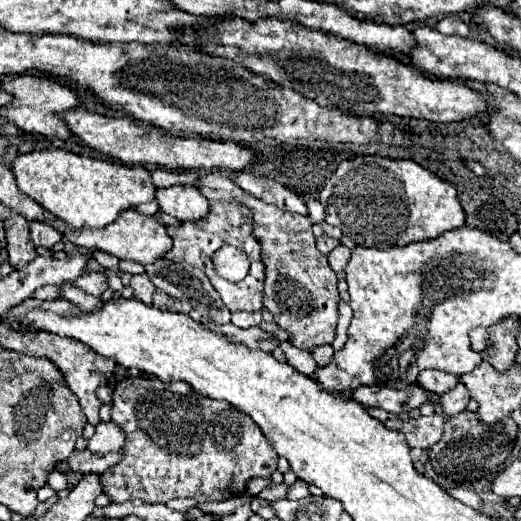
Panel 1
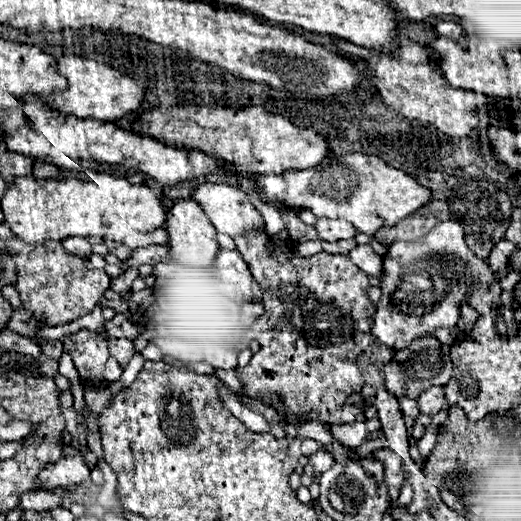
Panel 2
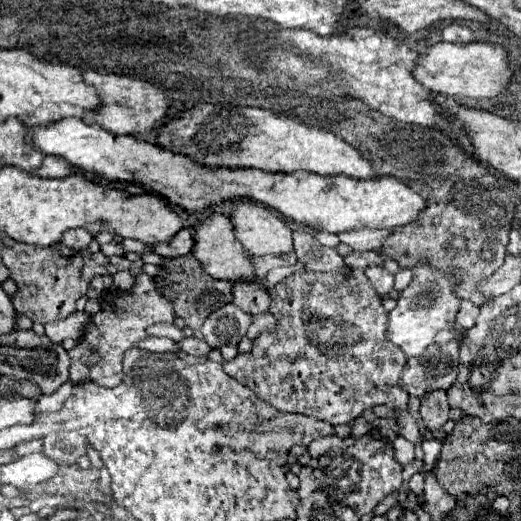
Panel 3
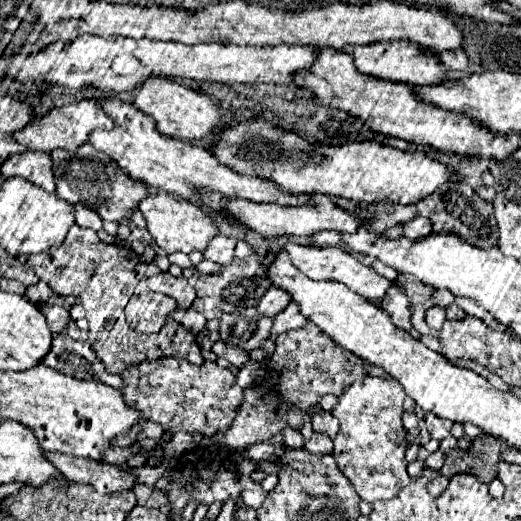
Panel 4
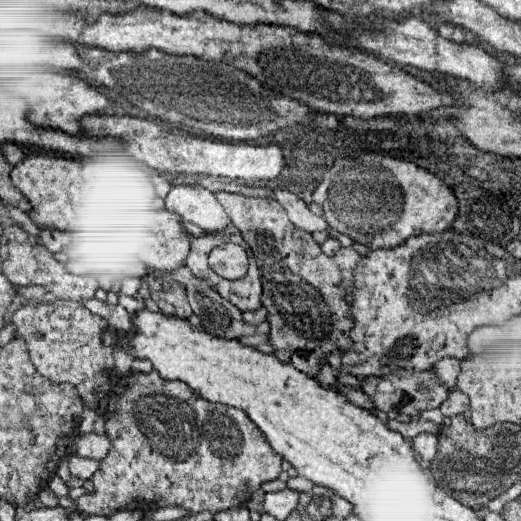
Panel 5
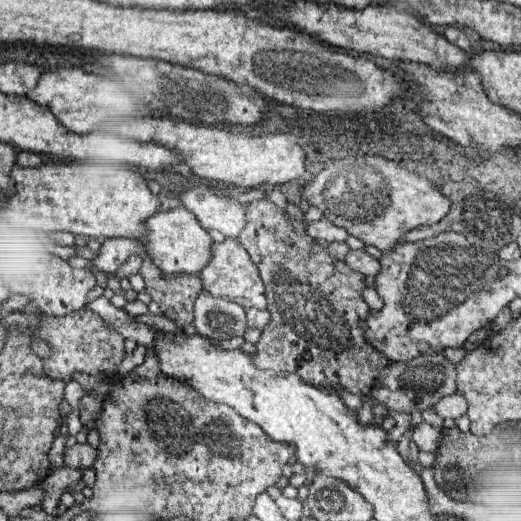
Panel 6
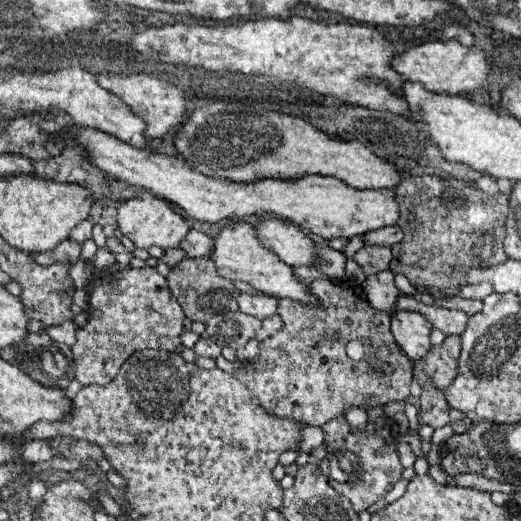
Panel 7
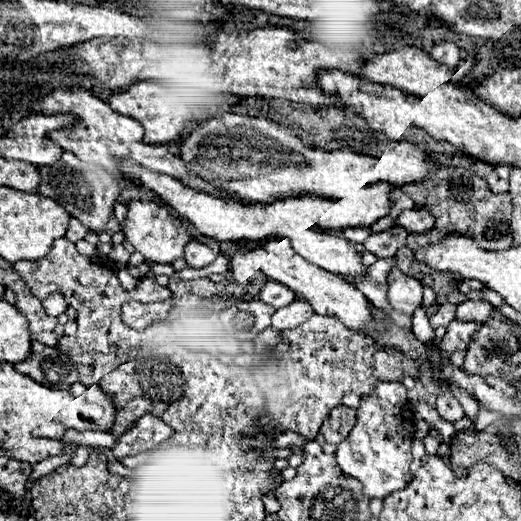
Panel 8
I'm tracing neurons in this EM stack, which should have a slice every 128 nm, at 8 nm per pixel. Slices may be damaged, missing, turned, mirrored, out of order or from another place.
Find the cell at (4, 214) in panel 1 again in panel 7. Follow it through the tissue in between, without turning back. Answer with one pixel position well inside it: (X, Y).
(40, 285)

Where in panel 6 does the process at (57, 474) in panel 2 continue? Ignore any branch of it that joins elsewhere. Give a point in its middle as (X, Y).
(82, 457)

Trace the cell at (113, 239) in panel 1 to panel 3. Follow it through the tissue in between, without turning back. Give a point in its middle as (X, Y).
(221, 255)

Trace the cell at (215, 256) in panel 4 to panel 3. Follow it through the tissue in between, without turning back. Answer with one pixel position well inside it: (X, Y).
(184, 243)

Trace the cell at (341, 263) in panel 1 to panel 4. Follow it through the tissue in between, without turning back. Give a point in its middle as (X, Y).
(396, 304)

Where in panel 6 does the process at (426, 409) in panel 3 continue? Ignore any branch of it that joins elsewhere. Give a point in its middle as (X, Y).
(449, 408)

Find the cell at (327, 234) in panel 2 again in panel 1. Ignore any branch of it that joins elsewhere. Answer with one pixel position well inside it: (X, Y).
(271, 192)

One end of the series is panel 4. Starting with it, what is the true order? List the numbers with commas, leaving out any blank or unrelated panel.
4, 8, 7, 3, 2, 6, 5, 1

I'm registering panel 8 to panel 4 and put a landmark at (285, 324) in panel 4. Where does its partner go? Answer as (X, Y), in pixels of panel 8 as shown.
(295, 316)

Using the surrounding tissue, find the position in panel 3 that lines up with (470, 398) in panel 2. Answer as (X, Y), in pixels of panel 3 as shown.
(478, 406)

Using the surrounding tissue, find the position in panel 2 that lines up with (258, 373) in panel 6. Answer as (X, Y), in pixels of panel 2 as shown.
(266, 381)

